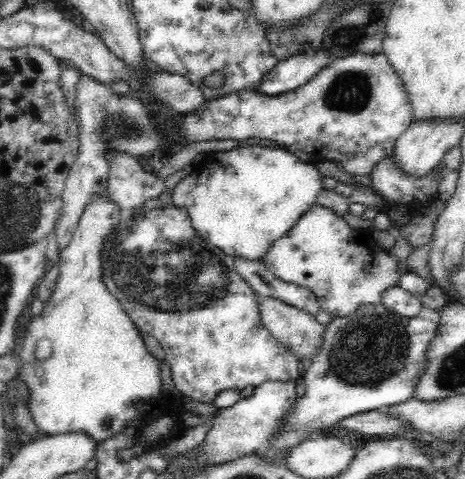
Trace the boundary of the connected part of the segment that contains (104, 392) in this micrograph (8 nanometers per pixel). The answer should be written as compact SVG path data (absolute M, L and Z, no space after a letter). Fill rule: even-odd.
M106 190L102 194L96 194L87 203L74 230L72 242L59 253L58 285L50 301L43 304L40 313L44 325L28 325L28 333L24 335L22 353L18 355L20 371L17 378L28 387L28 411L42 436L80 432L98 443L116 435L128 424L136 424L136 428L143 429L158 417L172 415L176 418L176 413L184 412L181 399L175 401L164 395L160 362L144 349L139 329L103 283L101 248L106 235L114 227L118 227L121 212L120 207L108 198ZM40 339L48 339L52 347L50 357L43 360L36 358L36 343Z

